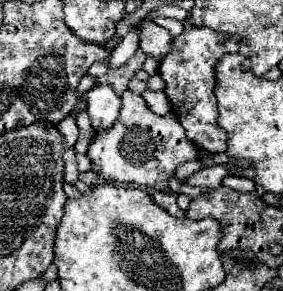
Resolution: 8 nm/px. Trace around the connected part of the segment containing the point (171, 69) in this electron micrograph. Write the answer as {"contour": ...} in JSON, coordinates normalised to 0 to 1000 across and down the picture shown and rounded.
{"contour":[[[675,93],[611,134],[611,175],[569,210],[562,251],[583,271],[583,320],[604,347],[604,381],[633,402],[633,423],[661,450],[661,478],[675,478],[696,505],[731,512],[746,526],[781,526],[802,512],[802,450],[767,430],[767,340],[760,340],[760,230],[795,182],[845,175],[845,141],[830,127],[802,127],[788,113],[731,120],[731,93]]]}

